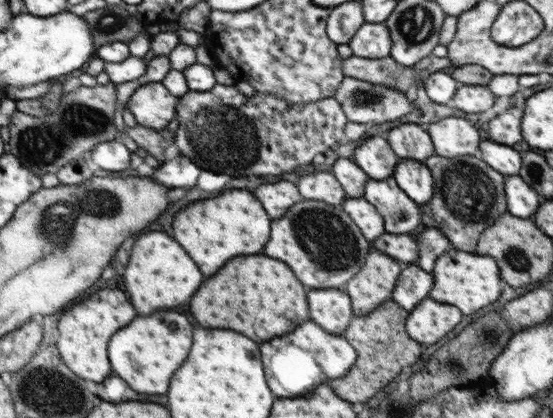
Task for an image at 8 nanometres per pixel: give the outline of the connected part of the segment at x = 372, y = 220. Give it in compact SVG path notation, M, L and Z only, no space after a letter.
M346 197L342 206L366 240L372 242L385 233L382 215L364 197Z

